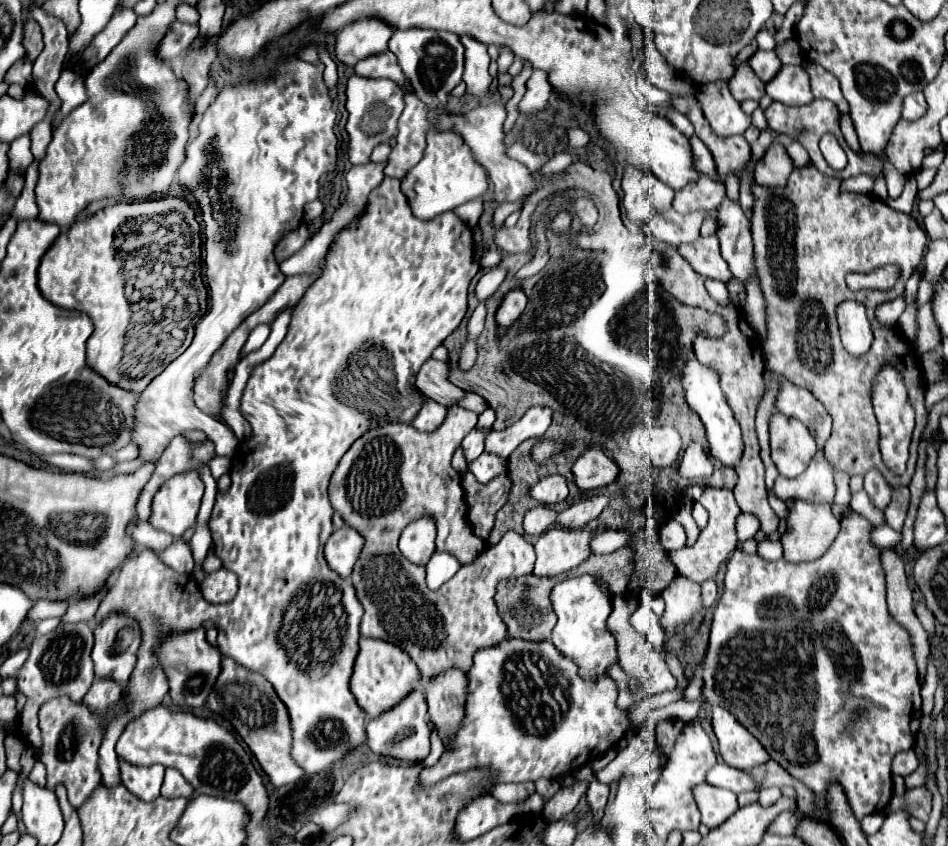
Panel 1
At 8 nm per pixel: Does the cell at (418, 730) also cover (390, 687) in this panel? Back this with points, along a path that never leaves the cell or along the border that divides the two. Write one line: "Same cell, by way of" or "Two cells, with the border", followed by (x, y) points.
Two cells, with the border (383, 712), (388, 711), (388, 709), (394, 707), (396, 703), (399, 703), (405, 696), (408, 696), (408, 693), (411, 693), (415, 689)

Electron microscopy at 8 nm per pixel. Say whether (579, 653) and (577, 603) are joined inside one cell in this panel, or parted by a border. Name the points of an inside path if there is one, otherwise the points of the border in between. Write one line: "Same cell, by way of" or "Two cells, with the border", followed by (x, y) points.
Same cell, by way of (578, 628)

